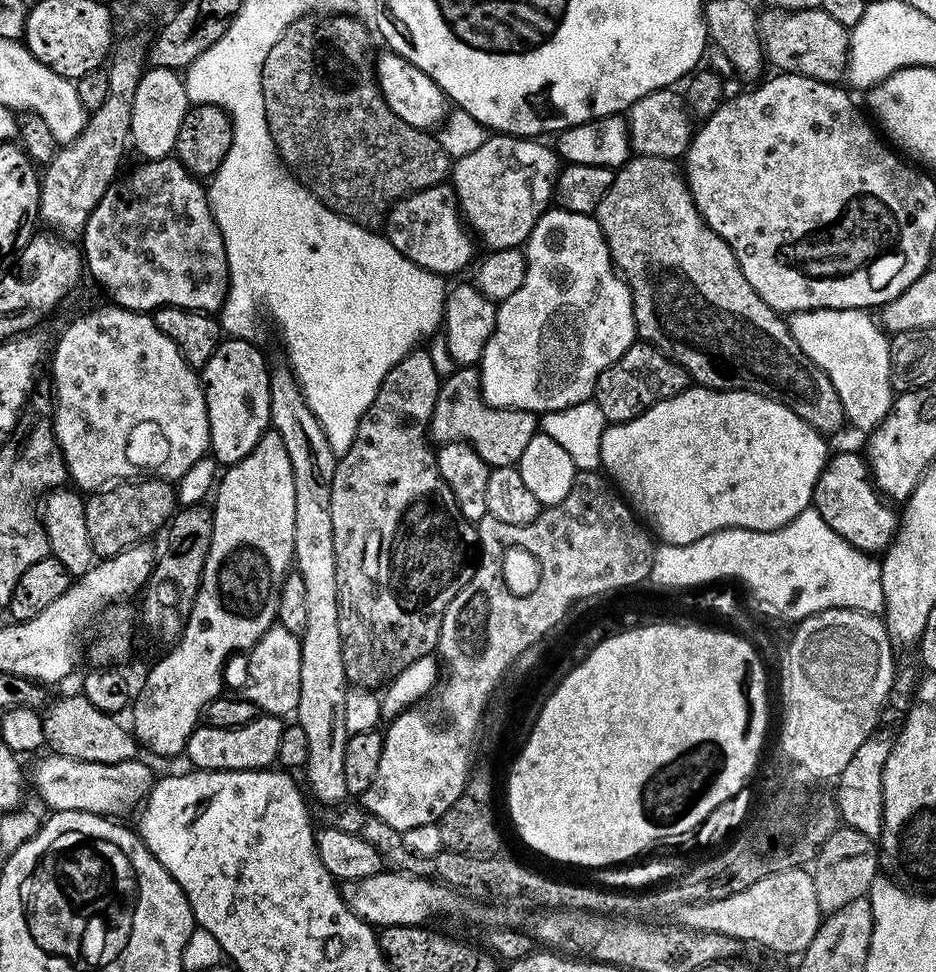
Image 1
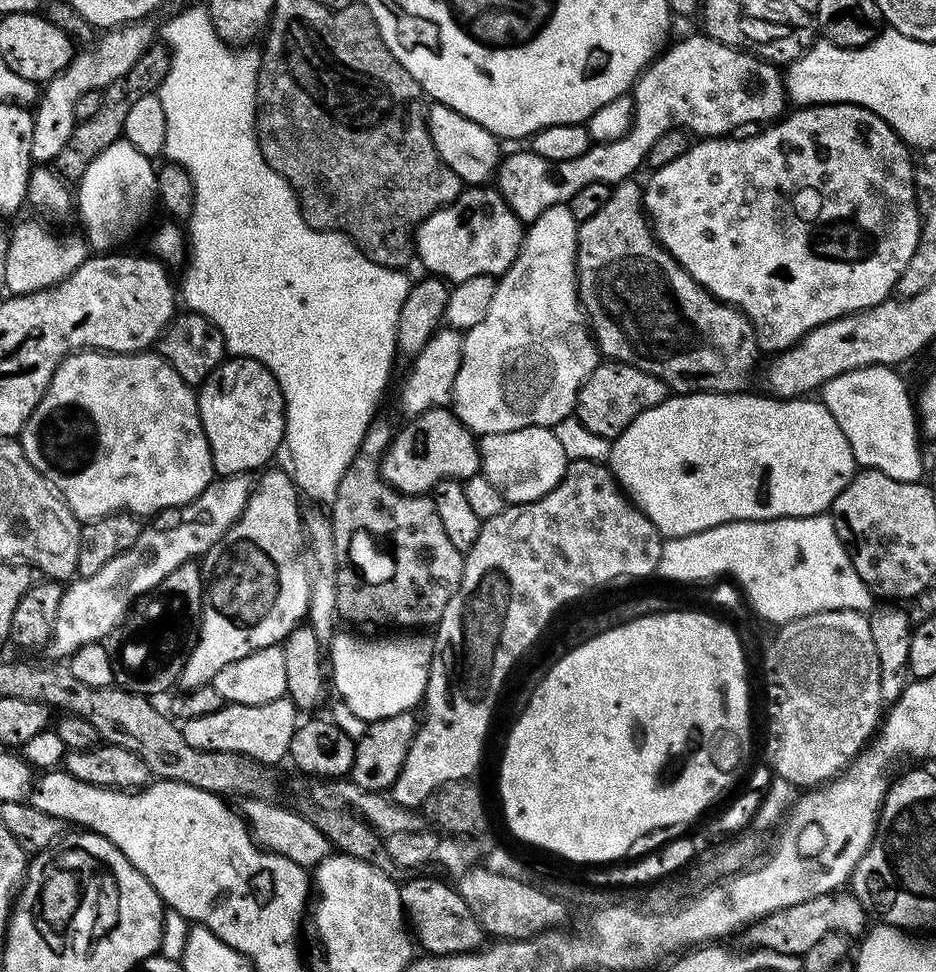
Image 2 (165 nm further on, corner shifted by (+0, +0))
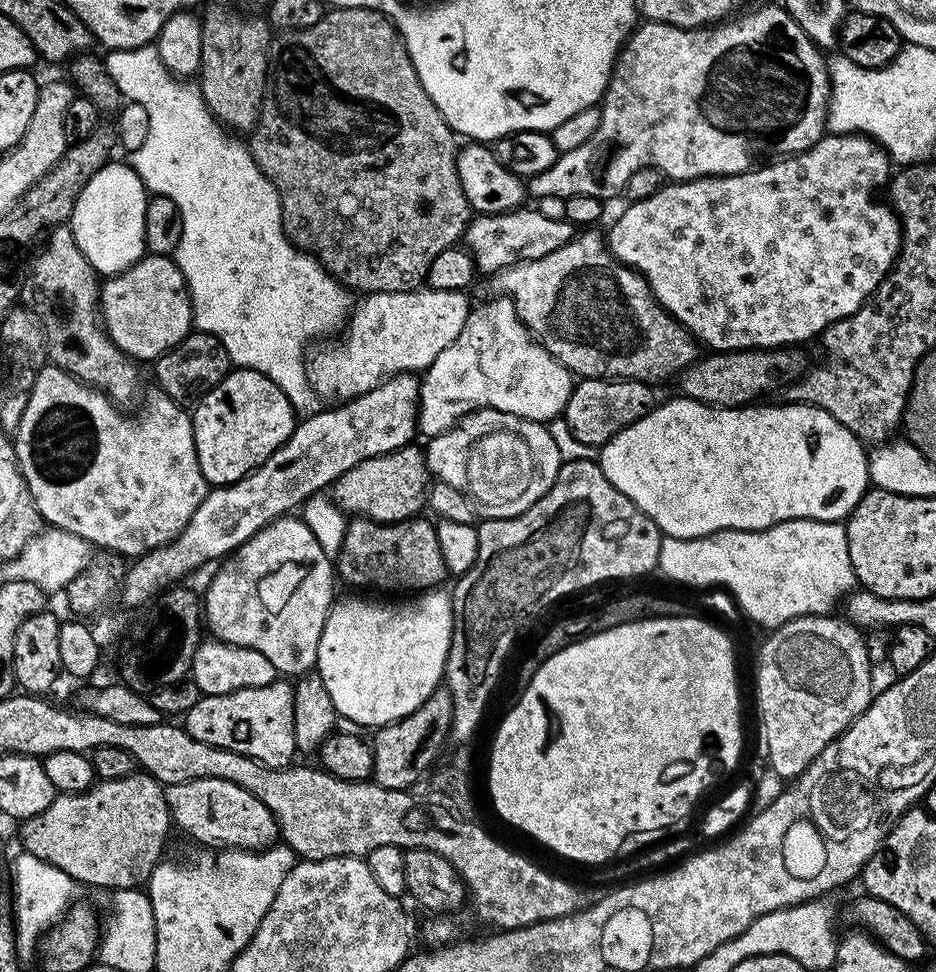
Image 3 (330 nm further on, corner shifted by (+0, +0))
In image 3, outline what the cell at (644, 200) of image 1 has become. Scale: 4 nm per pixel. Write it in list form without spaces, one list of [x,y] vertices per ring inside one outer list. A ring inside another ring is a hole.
[[[584,230],[573,236],[570,242],[566,242],[566,246],[562,246],[558,250],[554,250],[554,254],[546,254],[537,260],[525,260],[523,264],[515,264],[513,268],[503,268],[502,271],[495,273],[491,277],[493,293],[499,294],[501,297],[512,301],[512,305],[516,307],[516,313],[520,316],[528,331],[535,336],[536,340],[542,347],[554,358],[558,358],[558,362],[562,362],[562,366],[566,366],[573,377],[583,378],[585,380],[643,380],[645,382],[657,382],[656,380],[668,380],[679,377],[684,369],[695,364],[698,359],[698,342],[689,334],[688,331],[674,319],[668,311],[666,311],[660,303],[654,298],[654,294],[650,290],[650,286],[644,280],[644,277],[634,268],[627,268],[624,263],[616,259],[606,247],[606,240],[603,235],[600,236],[596,230]]]

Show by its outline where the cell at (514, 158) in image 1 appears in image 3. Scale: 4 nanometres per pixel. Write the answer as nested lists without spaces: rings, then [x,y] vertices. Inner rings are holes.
[[[779,3],[764,4],[761,8],[756,8],[753,12],[744,12],[733,15],[731,18],[725,19],[723,22],[706,28],[679,28],[677,24],[654,24],[651,22],[644,22],[633,31],[632,35],[628,37],[626,43],[621,47],[620,54],[616,58],[616,66],[612,70],[612,78],[608,82],[608,88],[604,91],[604,98],[599,105],[600,121],[598,122],[598,130],[586,142],[582,142],[582,146],[578,146],[578,150],[570,150],[569,152],[561,152],[556,157],[554,166],[550,166],[550,170],[542,170],[542,174],[531,177],[526,184],[526,192],[529,197],[535,198],[537,201],[542,198],[547,198],[551,195],[560,196],[563,200],[568,200],[574,194],[590,194],[591,196],[598,196],[601,198],[609,198],[608,196],[620,196],[624,191],[626,182],[630,178],[630,174],[634,174],[634,170],[642,170],[643,168],[658,168],[664,173],[669,181],[679,182],[681,180],[697,180],[703,176],[729,176],[730,174],[738,174],[739,172],[747,172],[749,168],[753,167],[754,160],[752,160],[752,139],[755,138],[758,143],[773,144],[777,148],[777,153],[780,154],[795,154],[797,152],[805,152],[810,146],[814,146],[823,136],[826,135],[828,126],[828,99],[830,98],[830,82],[828,81],[828,60],[825,53],[816,47],[814,41],[807,36],[802,30],[802,26],[798,26],[798,22],[794,22],[794,18],[790,18],[790,14]]]

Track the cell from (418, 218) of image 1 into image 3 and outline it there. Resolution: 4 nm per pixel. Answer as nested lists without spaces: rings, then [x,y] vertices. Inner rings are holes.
[[[521,206],[512,212],[502,214],[473,215],[468,221],[468,228],[462,237],[463,247],[471,252],[477,269],[481,273],[495,274],[503,268],[513,268],[515,264],[523,264],[525,260],[537,260],[546,254],[554,254],[566,242],[577,235],[577,225],[569,220],[548,218],[535,207]]]

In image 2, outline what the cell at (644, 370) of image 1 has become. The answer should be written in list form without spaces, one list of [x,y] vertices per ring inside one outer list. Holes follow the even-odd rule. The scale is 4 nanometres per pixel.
[[[617,360],[600,362],[578,390],[574,415],[582,422],[582,426],[586,426],[586,430],[611,442],[621,436],[630,422],[638,418],[638,414],[658,406],[669,395],[668,384],[662,382],[662,378],[646,370],[638,370],[638,366],[630,366]]]

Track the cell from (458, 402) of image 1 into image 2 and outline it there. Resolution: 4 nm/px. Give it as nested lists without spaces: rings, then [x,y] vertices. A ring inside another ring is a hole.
[[[447,407],[431,408],[422,414],[411,417],[404,429],[393,435],[392,443],[384,451],[380,462],[380,475],[391,488],[405,492],[407,496],[422,496],[431,493],[432,487],[443,480],[469,480],[480,472],[480,446],[477,437]]]

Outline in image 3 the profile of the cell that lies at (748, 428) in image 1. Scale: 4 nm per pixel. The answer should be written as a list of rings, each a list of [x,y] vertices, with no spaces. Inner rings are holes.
[[[675,398],[657,403],[646,418],[638,418],[634,426],[626,426],[622,434],[618,434],[609,444],[603,445],[598,452],[600,468],[614,482],[630,502],[634,502],[648,517],[660,527],[664,536],[673,536],[683,540],[693,540],[699,536],[708,536],[712,532],[759,532],[787,520],[835,520],[843,521],[858,506],[858,502],[870,487],[868,478],[868,452],[865,445],[853,432],[846,430],[842,422],[834,419],[830,413],[821,408],[815,408],[807,402],[783,402],[784,404],[768,404],[765,408],[756,406],[741,406],[738,408],[715,408],[713,404],[703,404],[697,400]]]

